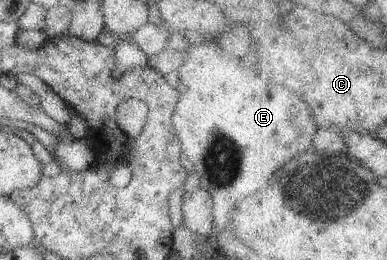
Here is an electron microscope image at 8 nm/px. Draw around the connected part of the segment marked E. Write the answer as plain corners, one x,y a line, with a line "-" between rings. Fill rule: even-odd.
204,39
202,42
188,44
185,48
186,56
177,68
178,84
176,86
176,92
178,92
178,100
174,104
174,110
171,116
172,132
178,138
180,143
180,150
184,162
188,162
194,172
199,176
199,187
202,190
206,190
210,194
213,202
213,222
221,230
221,237
223,240
229,234
230,224
230,210
244,198
244,196
250,196
254,194
254,190
258,188
270,188
270,182
272,182
272,176
282,168
286,166
292,158
296,158
298,154
306,152
310,146
312,146
312,140
314,140
314,134
316,134
316,128
318,127
317,120
314,120
313,112
310,106
306,102
302,102
294,92
290,92
288,88
284,86
278,86
278,84
272,84
266,76
266,80
260,80
260,76
254,76
242,62
240,62
240,82
238,82
238,88
236,88
236,60
232,60
232,49
227,42
221,42
213,39

